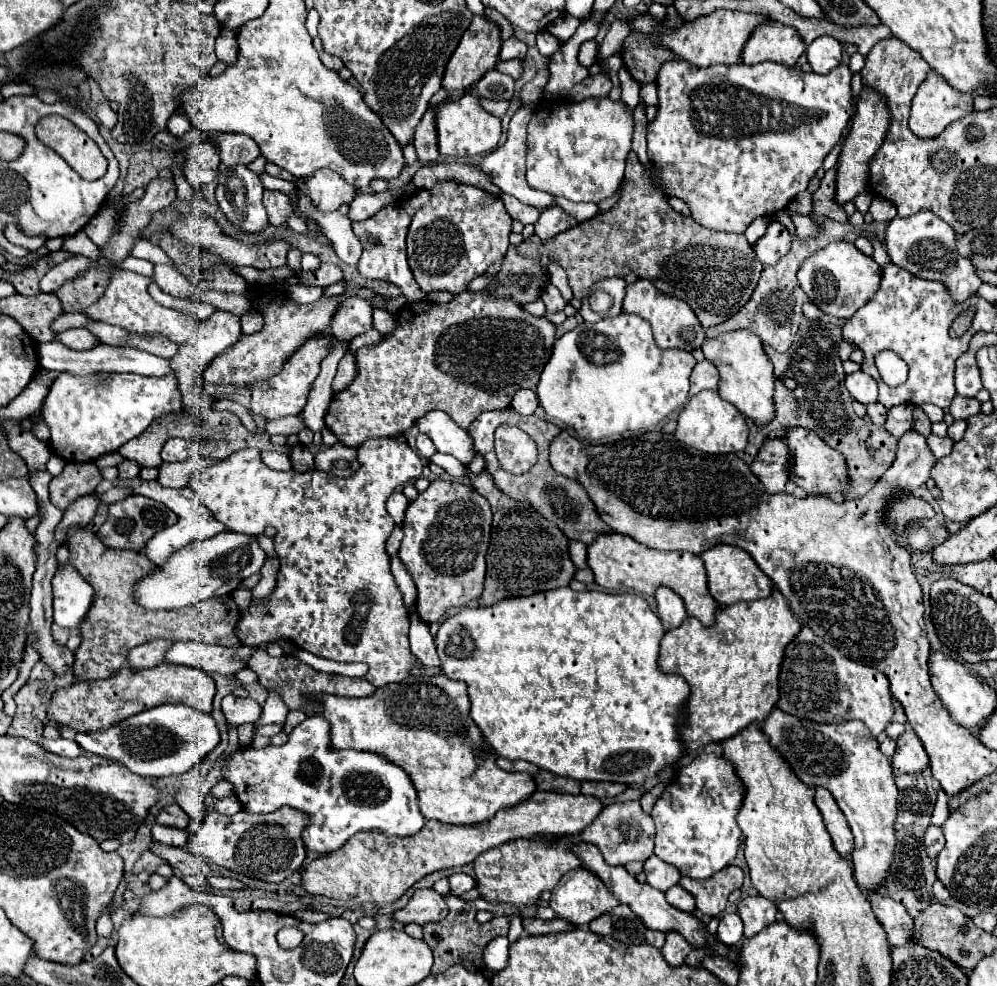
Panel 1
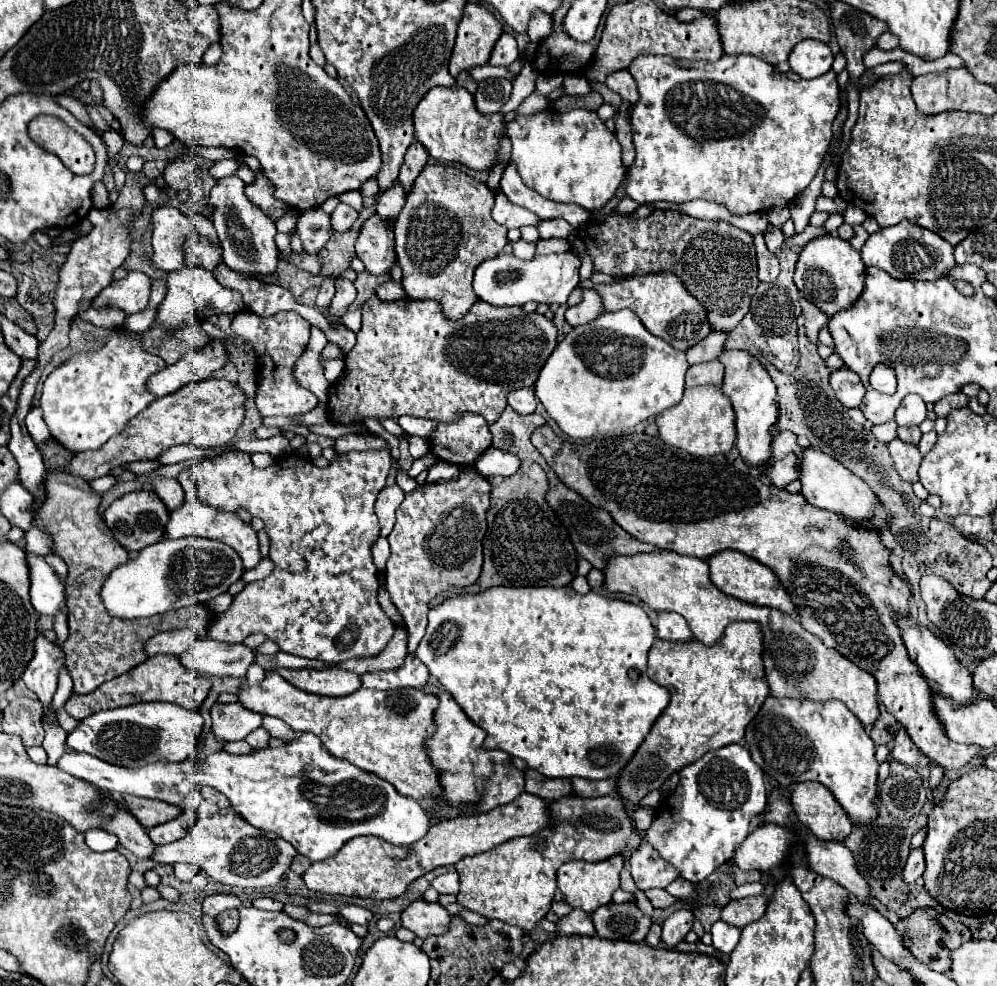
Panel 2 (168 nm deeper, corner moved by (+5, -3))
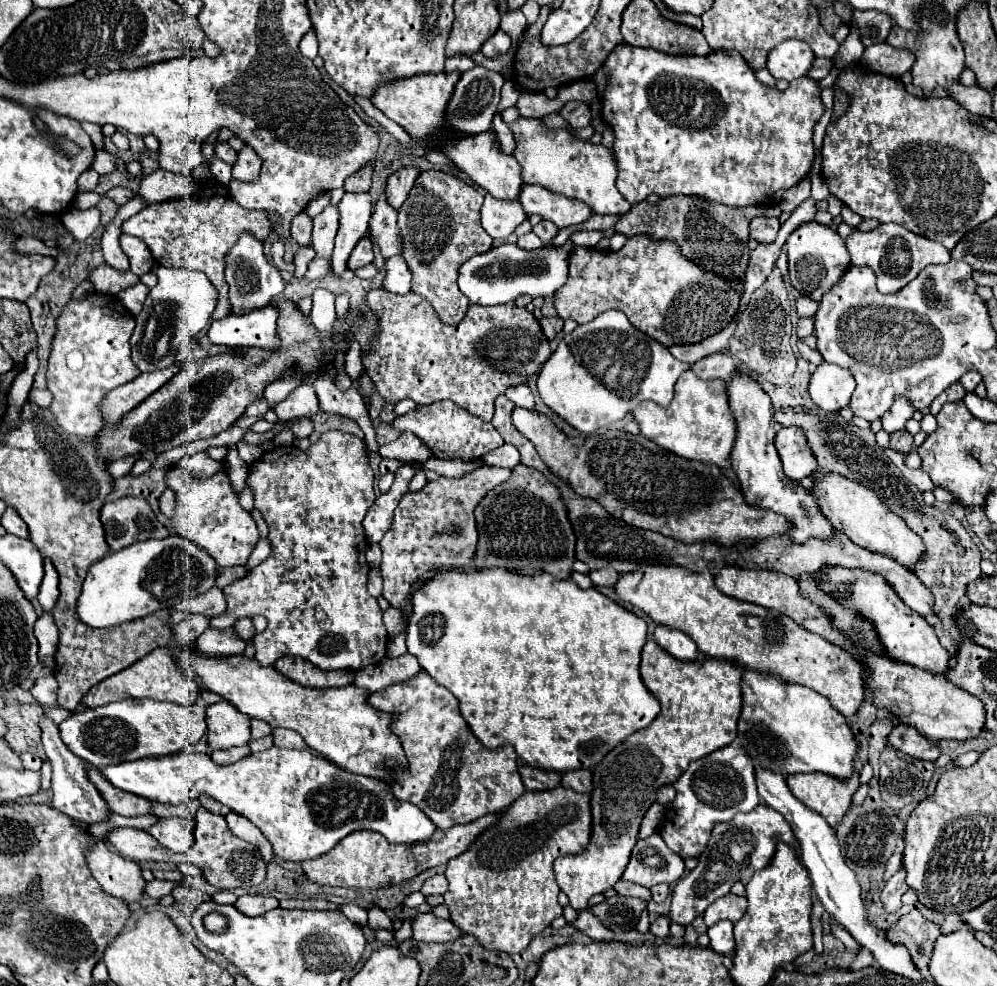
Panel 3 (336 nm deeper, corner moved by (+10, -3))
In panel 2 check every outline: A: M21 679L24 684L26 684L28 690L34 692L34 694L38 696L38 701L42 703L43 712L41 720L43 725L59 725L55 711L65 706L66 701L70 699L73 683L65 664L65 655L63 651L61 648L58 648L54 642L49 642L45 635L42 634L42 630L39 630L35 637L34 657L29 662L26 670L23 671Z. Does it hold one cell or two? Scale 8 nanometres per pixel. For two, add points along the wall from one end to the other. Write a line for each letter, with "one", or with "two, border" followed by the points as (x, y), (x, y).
A: two, border (64, 662), (57, 671), (56, 688), (51, 699), (52, 707), (55, 710)

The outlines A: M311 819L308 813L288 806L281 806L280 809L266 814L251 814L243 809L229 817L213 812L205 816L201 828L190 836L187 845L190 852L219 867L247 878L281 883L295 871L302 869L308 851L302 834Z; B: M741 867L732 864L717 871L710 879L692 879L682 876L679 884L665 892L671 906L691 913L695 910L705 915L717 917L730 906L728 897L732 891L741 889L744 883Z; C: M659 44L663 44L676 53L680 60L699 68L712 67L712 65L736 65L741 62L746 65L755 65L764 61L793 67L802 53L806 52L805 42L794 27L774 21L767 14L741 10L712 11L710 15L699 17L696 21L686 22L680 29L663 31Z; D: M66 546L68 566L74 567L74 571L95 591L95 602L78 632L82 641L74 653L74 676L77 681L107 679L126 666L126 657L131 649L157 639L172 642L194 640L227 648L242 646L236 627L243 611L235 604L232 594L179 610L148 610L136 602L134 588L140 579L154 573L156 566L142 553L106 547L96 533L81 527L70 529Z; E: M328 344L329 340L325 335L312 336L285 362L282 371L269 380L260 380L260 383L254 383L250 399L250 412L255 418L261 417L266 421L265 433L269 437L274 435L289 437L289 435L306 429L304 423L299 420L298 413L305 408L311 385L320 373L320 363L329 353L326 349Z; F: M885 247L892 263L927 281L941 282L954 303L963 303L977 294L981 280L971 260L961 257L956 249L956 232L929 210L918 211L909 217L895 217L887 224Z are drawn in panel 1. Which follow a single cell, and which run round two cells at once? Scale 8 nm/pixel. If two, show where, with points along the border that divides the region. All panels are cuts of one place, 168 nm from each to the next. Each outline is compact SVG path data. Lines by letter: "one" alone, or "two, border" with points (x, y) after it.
A: one
B: two, border (678, 885), (691, 895), (697, 909)
C: two, border (771, 20), (760, 24), (750, 34), (742, 49), (742, 61)
D: one
E: two, border (297, 415), (271, 418), (266, 421)
F: one

